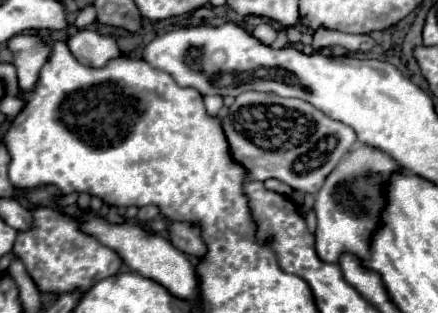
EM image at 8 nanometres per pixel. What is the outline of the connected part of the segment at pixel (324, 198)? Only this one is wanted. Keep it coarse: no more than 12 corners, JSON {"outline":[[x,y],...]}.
{"outline":[[355,146],[315,196],[323,262],[367,252],[401,172]]}

